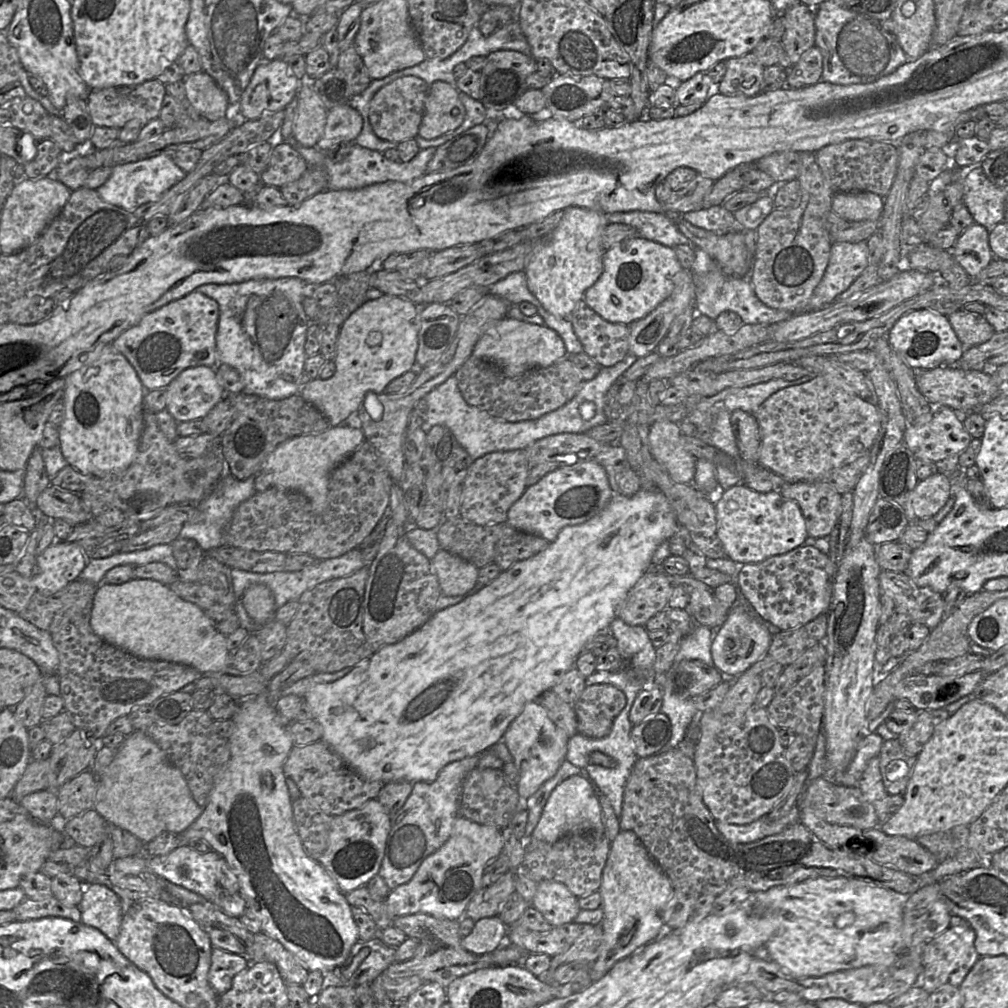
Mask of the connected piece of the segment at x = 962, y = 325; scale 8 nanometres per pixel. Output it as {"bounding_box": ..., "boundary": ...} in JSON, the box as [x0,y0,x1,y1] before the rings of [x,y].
{"bounding_box":[948,309,995,348],"boundary":[[[960,309],[948,315],[948,319],[958,339],[966,348],[988,341],[995,333],[984,315]]]}

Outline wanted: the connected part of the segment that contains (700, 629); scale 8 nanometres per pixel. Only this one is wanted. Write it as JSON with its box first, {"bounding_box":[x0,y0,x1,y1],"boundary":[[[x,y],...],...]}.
{"bounding_box":[675,624,714,665],"boundary":[[[696,624],[688,635],[682,637],[675,662],[699,660],[708,665],[714,665],[711,655],[712,638],[713,629]]]}

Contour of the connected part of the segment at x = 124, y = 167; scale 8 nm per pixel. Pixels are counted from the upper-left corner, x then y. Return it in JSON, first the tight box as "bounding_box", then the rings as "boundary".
{"bounding_box":[96,154,186,211],"boundary":[[[159,154],[113,166],[108,180],[96,191],[105,202],[127,211],[134,211],[143,204],[158,201],[166,191],[185,176],[186,173],[174,163],[170,156]]]}

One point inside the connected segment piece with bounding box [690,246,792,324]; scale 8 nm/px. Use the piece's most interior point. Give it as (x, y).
(716, 291)

